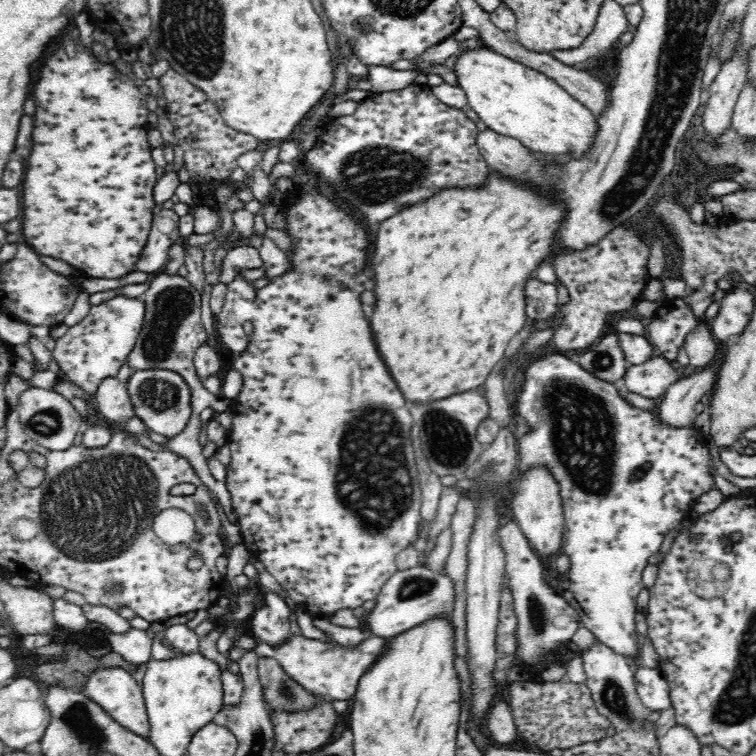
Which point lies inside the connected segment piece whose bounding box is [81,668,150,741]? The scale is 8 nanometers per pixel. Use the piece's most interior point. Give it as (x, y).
(119, 693)

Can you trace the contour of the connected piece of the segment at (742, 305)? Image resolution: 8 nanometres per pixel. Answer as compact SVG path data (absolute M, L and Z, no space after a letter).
M736 283L719 303L718 314L709 325L714 338L726 342L729 336L744 332L754 312L755 296L753 291Z

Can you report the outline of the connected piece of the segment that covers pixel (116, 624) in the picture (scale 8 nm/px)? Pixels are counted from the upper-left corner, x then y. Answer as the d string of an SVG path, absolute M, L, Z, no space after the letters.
M67 590L63 596L65 599L81 606L84 616L90 623L104 624L111 633L124 633L130 629L126 618L120 616L117 611L107 606L92 606L88 604L82 594Z

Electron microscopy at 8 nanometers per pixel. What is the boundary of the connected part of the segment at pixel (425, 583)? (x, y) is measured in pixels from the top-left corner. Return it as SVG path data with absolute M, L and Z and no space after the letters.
M426 565L416 566L403 571L396 571L381 588L375 598L374 609L363 621L366 630L374 636L390 639L402 631L424 622L436 615L450 615L454 607L454 583L448 577L441 577Z

